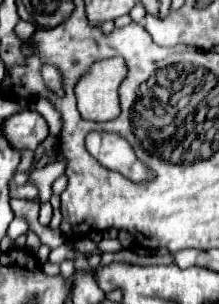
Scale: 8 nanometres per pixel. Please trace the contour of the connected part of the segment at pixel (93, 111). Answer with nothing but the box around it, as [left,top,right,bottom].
[76,58,124,122]

